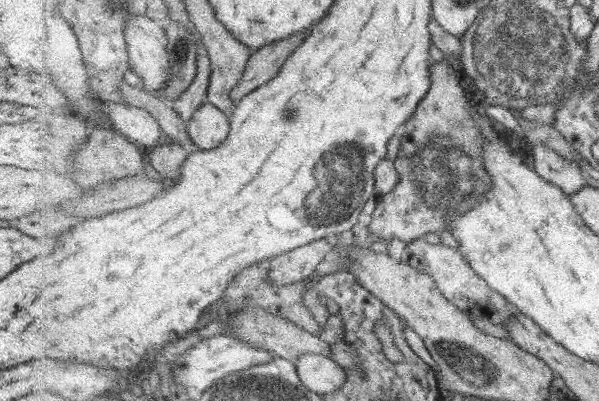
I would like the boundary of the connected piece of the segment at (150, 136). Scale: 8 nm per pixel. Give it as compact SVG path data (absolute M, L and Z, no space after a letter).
M115 102L110 112L112 125L144 149L160 144L160 140L162 140L162 131L164 130L154 116L146 116L146 111L130 106L125 102Z

